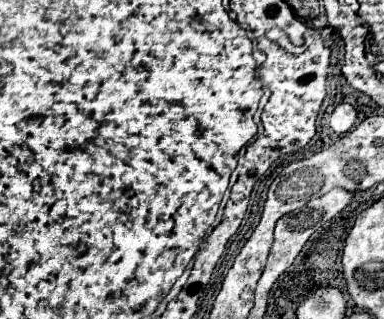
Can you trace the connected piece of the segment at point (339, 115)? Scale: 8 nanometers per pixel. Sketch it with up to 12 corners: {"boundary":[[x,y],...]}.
{"boundary":[[337,105],[329,117],[335,133],[347,133],[357,119],[353,105]]}

